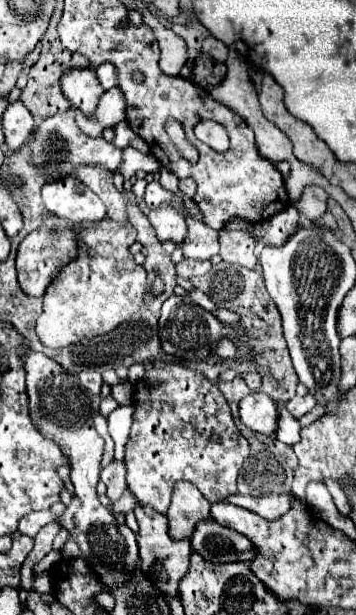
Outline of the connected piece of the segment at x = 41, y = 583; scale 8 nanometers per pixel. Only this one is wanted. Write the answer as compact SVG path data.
M46 571L40 573L40 577L34 579L34 589L38 593L52 593L52 581L50 581L50 577L48 577Z

